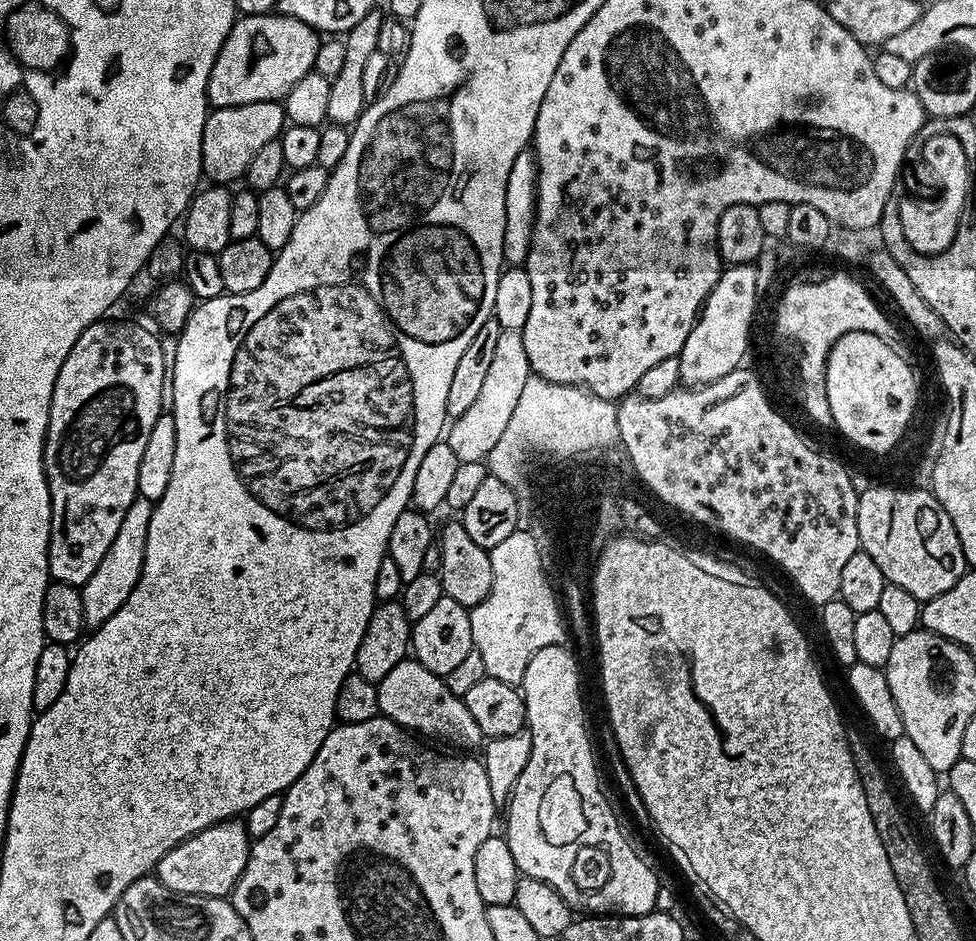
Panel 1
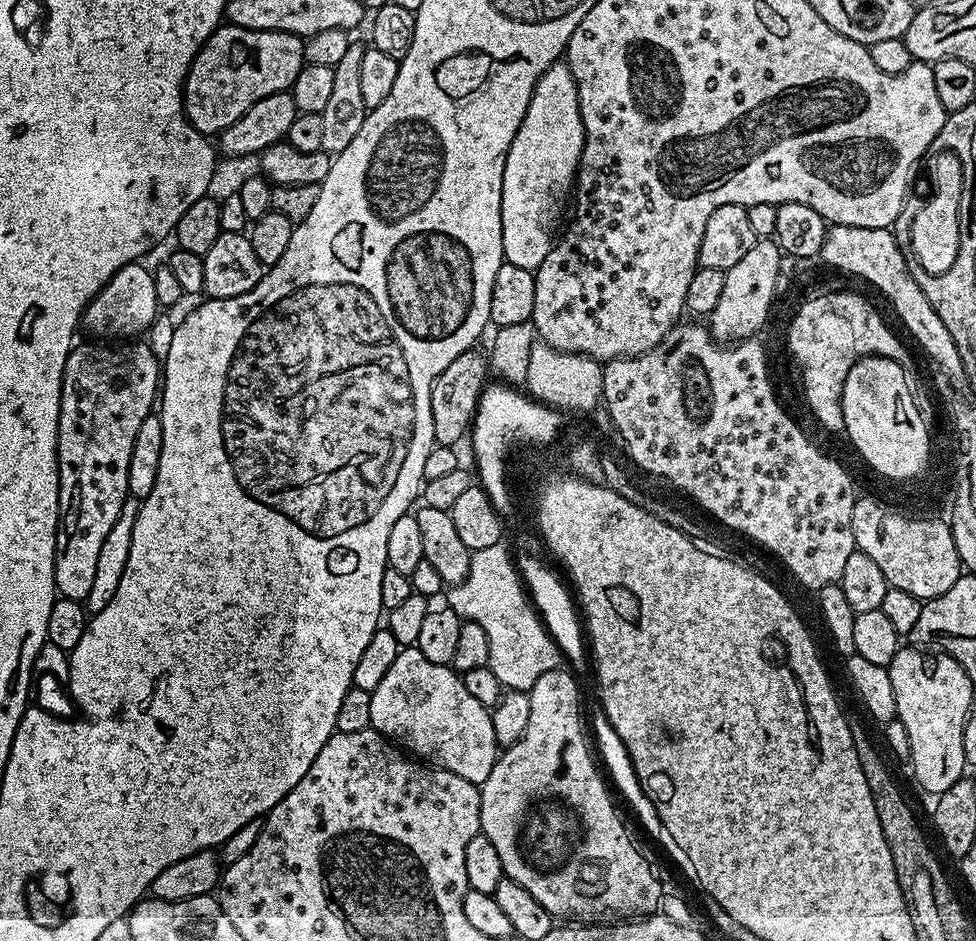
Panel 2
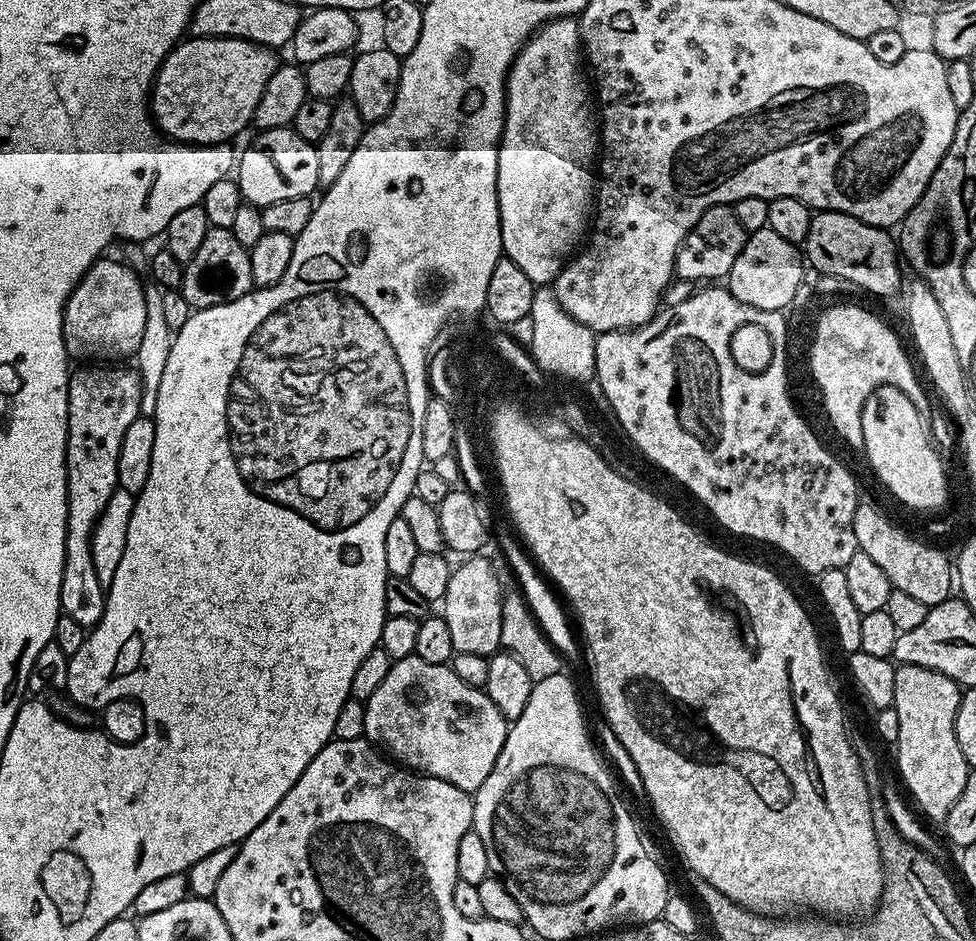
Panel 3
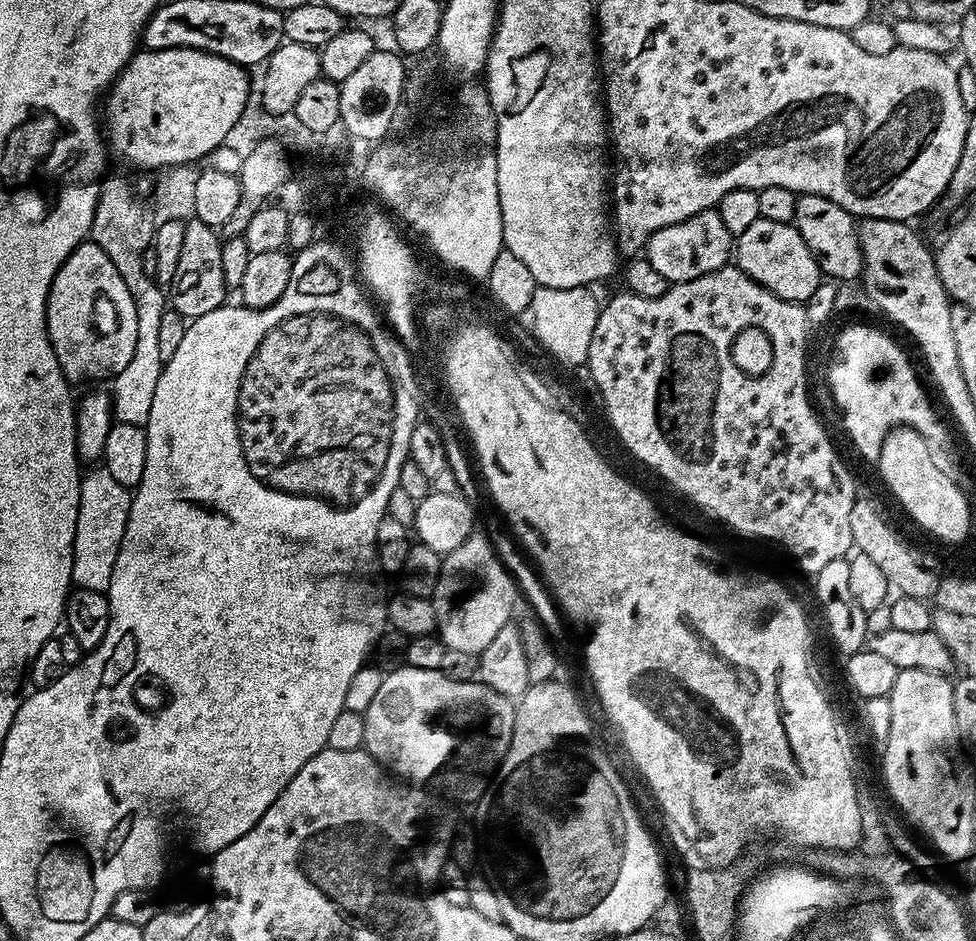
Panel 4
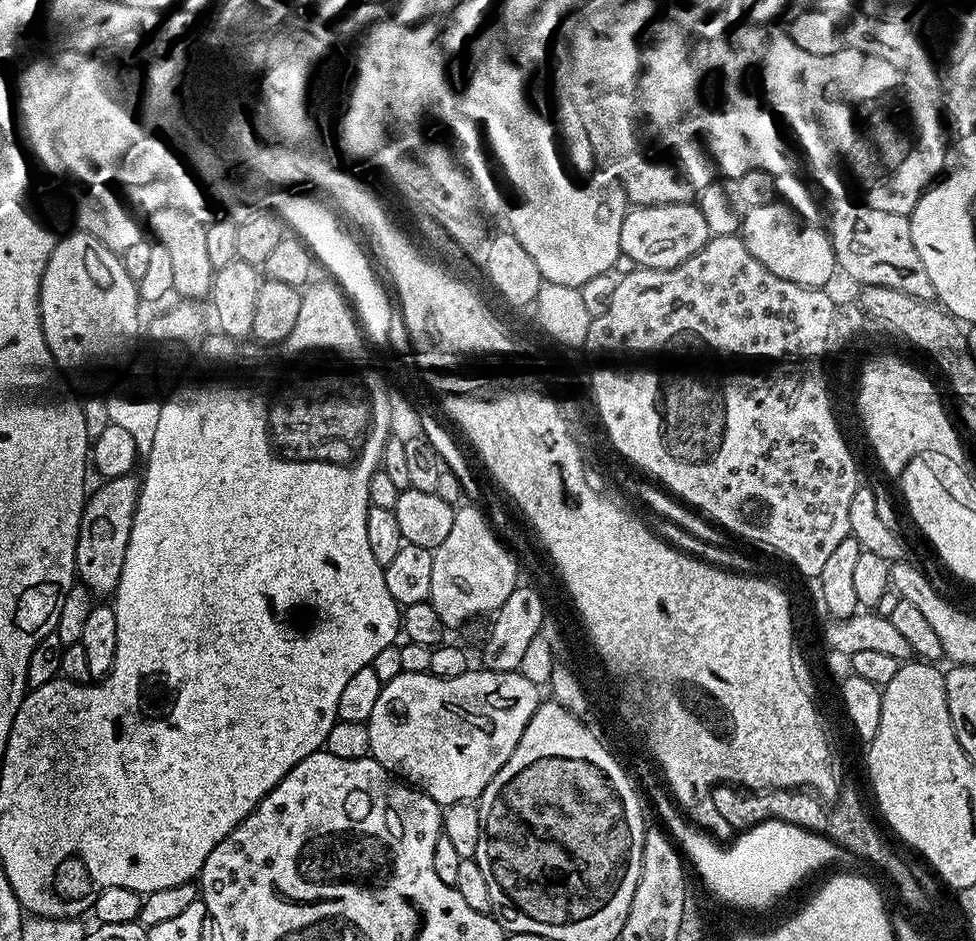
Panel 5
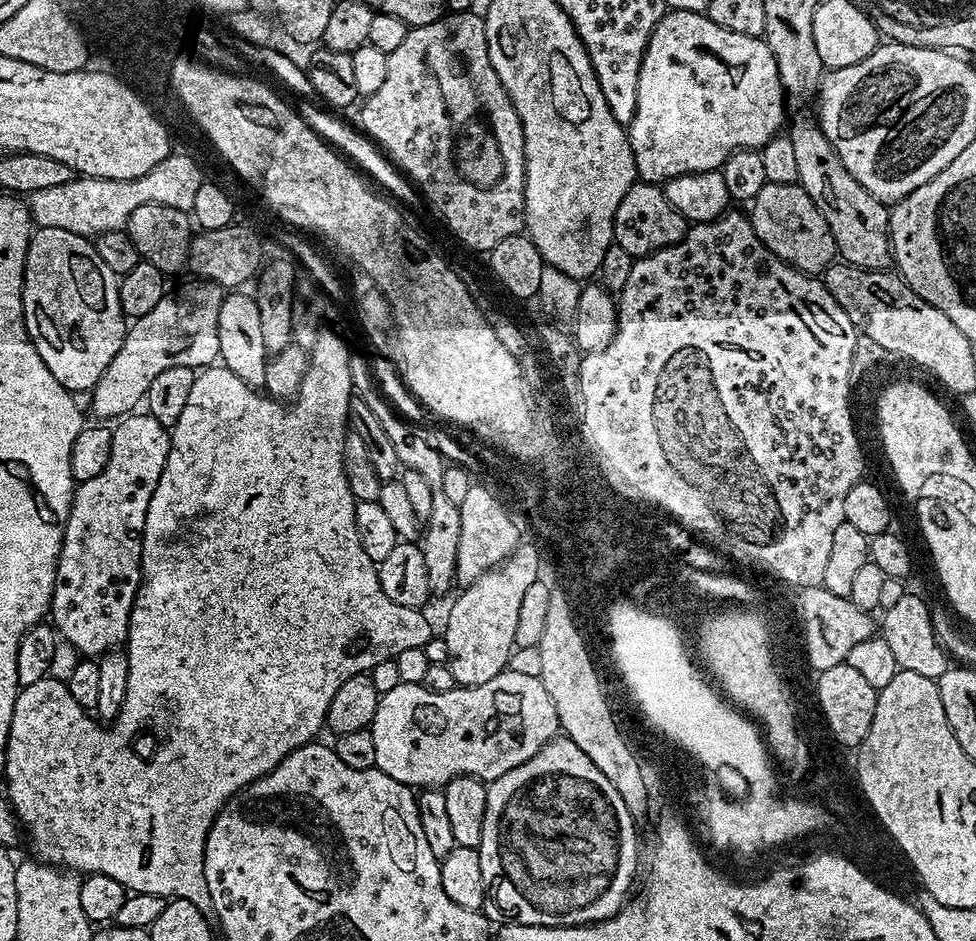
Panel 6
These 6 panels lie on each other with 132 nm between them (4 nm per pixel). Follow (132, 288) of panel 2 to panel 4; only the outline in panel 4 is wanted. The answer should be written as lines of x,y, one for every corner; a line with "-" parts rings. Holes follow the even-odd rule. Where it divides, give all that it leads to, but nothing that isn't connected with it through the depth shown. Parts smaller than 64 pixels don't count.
93,242
80,244
56,271
56,277
52,280
52,289
48,291
48,337
58,358
58,366
64,372
64,379
69,382
75,380
108,382
129,365
138,337
134,300
118,270
114,268
114,263
110,262
110,258
97,244

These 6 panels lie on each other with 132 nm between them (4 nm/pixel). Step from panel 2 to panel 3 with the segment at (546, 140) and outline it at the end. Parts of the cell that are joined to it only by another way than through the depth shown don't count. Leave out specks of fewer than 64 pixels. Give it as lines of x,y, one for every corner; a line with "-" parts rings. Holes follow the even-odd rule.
575,19
554,20
537,28
532,39
520,47
520,54
508,71
504,132
500,135
499,149
496,193
503,255
515,262
533,284
551,285
585,239
594,212
594,189
598,184
594,175
598,164
598,120
594,115
586,64
582,59
580,25

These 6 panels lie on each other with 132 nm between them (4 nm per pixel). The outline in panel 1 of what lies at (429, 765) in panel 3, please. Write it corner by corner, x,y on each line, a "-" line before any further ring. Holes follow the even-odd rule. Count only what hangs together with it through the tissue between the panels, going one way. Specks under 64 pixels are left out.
415,658
398,662
398,666
394,666
386,678
378,681
376,689
380,715
387,720
392,720
421,737
433,736
436,740
445,740
446,743
453,744
456,747
453,749
456,750
476,750
481,747
480,727
478,722
474,722
474,714
466,710
464,698
448,689
445,677
426,670
426,666
419,664

